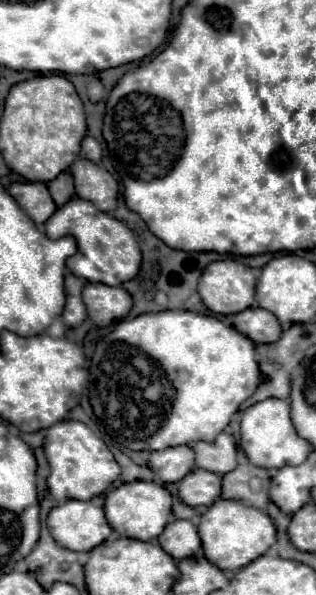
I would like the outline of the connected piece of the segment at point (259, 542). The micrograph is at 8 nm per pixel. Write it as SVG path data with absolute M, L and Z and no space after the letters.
M219 498L199 522L199 538L203 542L203 552L219 570L239 570L247 566L255 558L263 556L269 546L275 544L275 524L273 520L259 508L247 506L239 500L223 500Z

